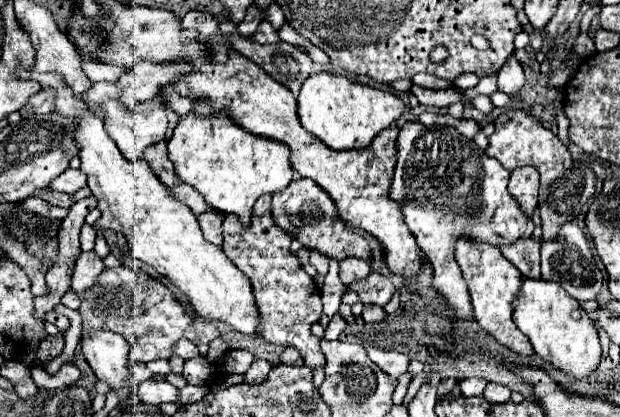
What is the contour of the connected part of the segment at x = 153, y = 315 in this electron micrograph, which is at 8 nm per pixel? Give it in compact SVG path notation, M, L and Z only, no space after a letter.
M125 265L105 269L99 275L99 283L81 293L81 301L79 313L83 317L83 335L93 329L107 329L123 335L129 343L129 359L135 363L169 359L171 347L179 339L189 339L195 345L201 345L219 337L219 329L213 323L191 315L161 281Z

